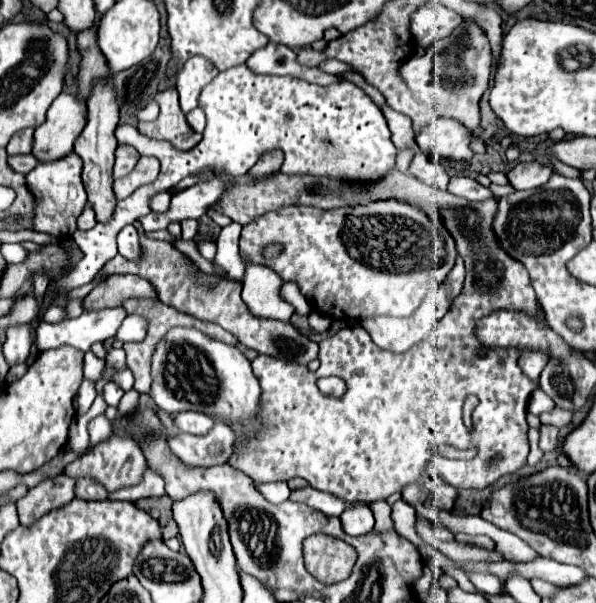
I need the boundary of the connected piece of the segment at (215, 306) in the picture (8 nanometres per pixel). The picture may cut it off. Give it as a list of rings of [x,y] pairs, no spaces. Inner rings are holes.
[[[134,222],[134,226],[138,228],[138,234],[140,234],[140,242],[142,242],[142,248],[146,252],[146,256],[142,260],[135,261],[119,261],[119,254],[113,259],[108,261],[102,270],[98,272],[98,276],[94,278],[94,282],[98,282],[102,276],[108,276],[108,274],[138,274],[142,278],[148,278],[150,284],[154,286],[158,298],[168,304],[168,306],[174,306],[178,308],[180,312],[186,312],[186,314],[192,314],[200,320],[208,320],[208,322],[216,322],[220,324],[224,330],[228,330],[230,334],[234,334],[238,338],[238,342],[246,348],[252,348],[252,350],[258,350],[260,354],[268,354],[268,356],[276,356],[276,358],[284,358],[284,360],[290,360],[290,362],[298,362],[302,366],[306,366],[310,360],[318,358],[318,344],[312,342],[310,338],[306,338],[304,334],[300,334],[290,322],[280,322],[280,320],[266,320],[266,318],[258,318],[254,316],[240,292],[242,292],[242,284],[240,282],[230,282],[230,280],[224,280],[224,282],[218,282],[214,286],[204,286],[204,284],[198,284],[192,276],[194,270],[198,270],[194,266],[194,262],[184,256],[182,252],[178,252],[170,242],[158,242],[158,240],[148,240],[144,236],[144,230],[140,226],[140,222]]]

